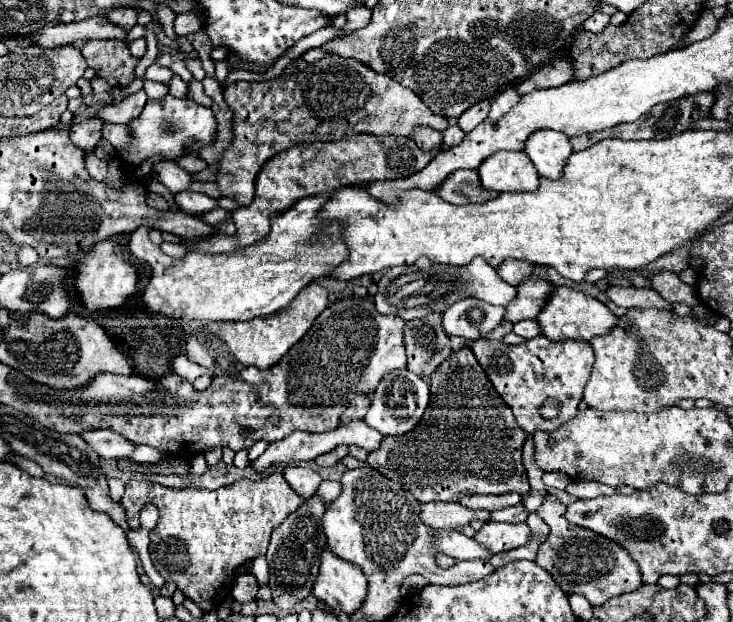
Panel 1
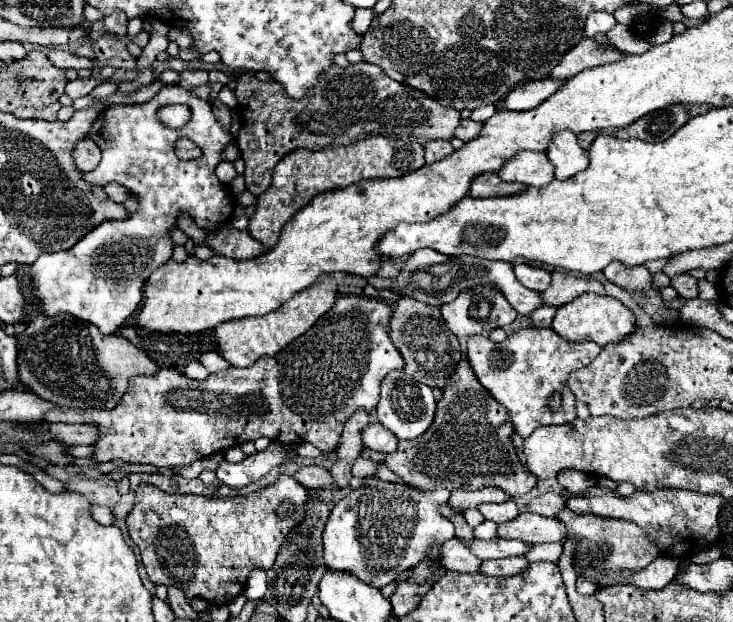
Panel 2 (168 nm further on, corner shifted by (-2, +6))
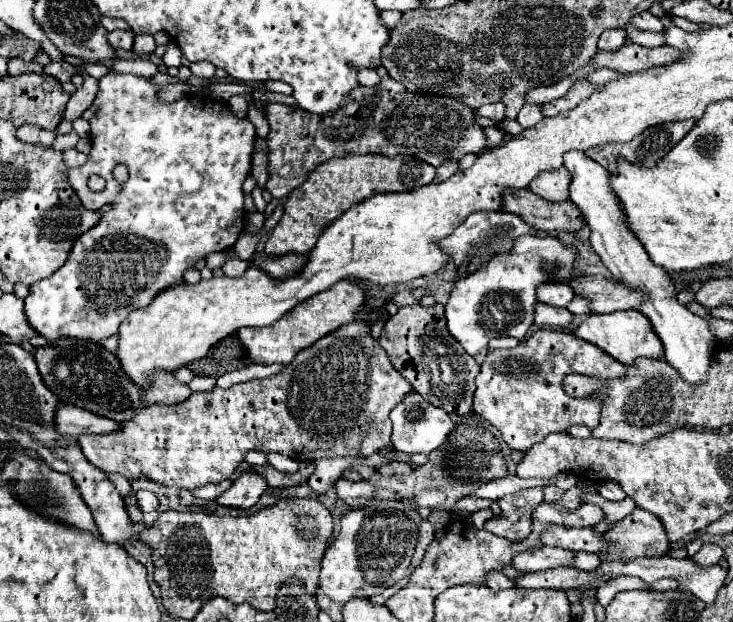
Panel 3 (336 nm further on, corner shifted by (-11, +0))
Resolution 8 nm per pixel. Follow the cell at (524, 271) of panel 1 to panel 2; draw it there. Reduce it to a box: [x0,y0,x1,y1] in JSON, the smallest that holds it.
[515,264,551,292]

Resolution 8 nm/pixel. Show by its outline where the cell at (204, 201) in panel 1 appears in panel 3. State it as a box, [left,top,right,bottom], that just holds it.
[24,72,256,342]

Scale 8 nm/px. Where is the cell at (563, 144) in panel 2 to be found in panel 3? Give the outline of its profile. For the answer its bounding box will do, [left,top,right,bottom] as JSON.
[564,150,716,386]

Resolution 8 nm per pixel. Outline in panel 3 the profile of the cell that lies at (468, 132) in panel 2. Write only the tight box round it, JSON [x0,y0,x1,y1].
[484,128,504,148]

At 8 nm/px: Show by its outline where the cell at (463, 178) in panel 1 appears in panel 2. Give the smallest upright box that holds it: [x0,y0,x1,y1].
[471,172,525,198]

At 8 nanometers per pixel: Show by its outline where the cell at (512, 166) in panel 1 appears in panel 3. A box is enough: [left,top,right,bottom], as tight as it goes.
[528,168,572,202]

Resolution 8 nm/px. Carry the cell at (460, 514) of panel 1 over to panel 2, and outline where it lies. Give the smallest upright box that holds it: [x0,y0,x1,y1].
[479,500,519,524]

